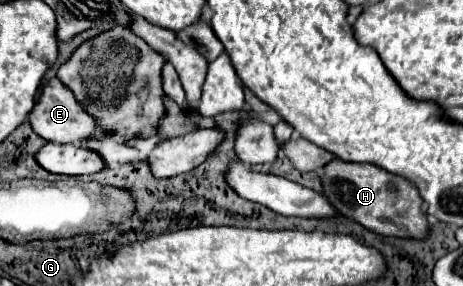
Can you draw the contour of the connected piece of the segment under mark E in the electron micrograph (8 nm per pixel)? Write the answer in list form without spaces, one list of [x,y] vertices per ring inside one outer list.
[[[52,78],[44,90],[42,96],[38,100],[38,104],[34,106],[34,110],[30,112],[30,124],[34,126],[36,134],[50,140],[50,142],[58,142],[58,144],[76,144],[76,146],[84,146],[88,140],[102,140],[106,136],[116,136],[110,130],[104,130],[102,126],[96,124],[96,118],[92,114],[88,114],[88,110],[82,106],[82,102],[76,100],[74,92],[62,84],[60,80]]]

